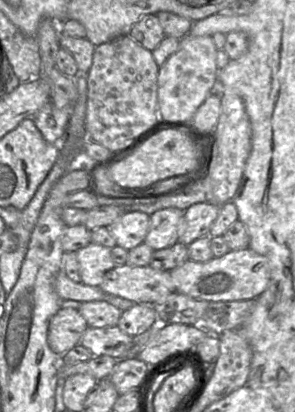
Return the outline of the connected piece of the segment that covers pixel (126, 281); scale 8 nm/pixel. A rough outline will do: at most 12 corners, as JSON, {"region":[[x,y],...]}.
{"region":[[129,264],[99,286],[135,304],[175,291],[170,271]]}

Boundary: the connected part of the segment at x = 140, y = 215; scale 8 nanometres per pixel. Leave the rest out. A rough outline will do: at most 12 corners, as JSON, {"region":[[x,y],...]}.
{"region":[[125,212],[107,226],[118,246],[143,243],[150,215]]}

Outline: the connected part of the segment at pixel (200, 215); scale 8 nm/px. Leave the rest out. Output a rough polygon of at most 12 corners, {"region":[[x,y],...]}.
{"region":[[211,202],[184,211],[178,242],[185,245],[208,235],[220,206]]}

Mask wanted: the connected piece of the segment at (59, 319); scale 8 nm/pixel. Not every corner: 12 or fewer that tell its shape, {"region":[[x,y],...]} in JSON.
{"region":[[60,308],[47,341],[58,356],[80,343],[88,324],[75,308]]}

